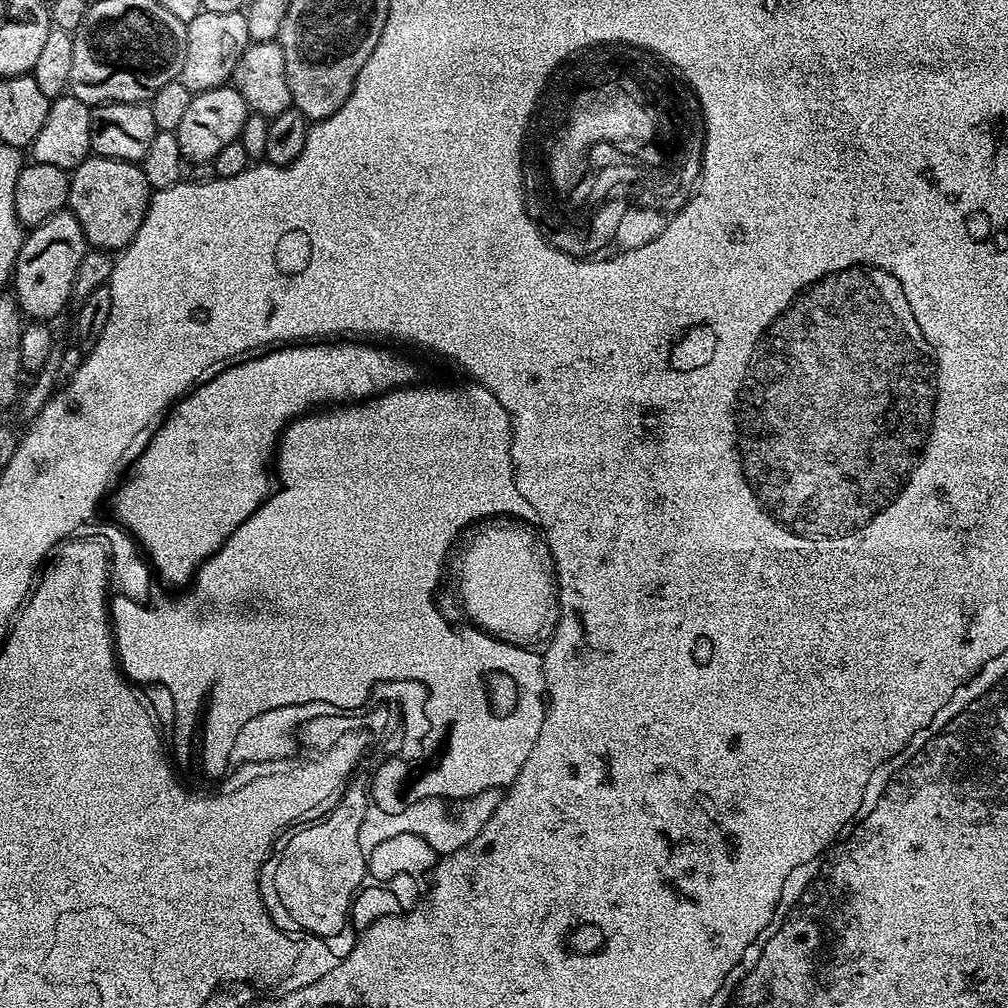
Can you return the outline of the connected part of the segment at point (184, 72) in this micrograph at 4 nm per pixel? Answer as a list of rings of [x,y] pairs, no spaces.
[[[202,10],[193,20],[187,21],[187,25],[186,62],[182,62],[179,80],[194,94],[225,87],[238,66],[238,58],[250,43],[244,12],[210,14]]]

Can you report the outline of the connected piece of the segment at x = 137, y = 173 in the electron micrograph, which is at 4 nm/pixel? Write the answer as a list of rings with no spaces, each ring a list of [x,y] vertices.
[[[90,154],[78,167],[71,169],[66,208],[78,218],[84,231],[85,241],[93,249],[123,250],[134,238],[138,226],[142,226],[149,199],[150,189],[146,182],[146,174],[139,163]]]

